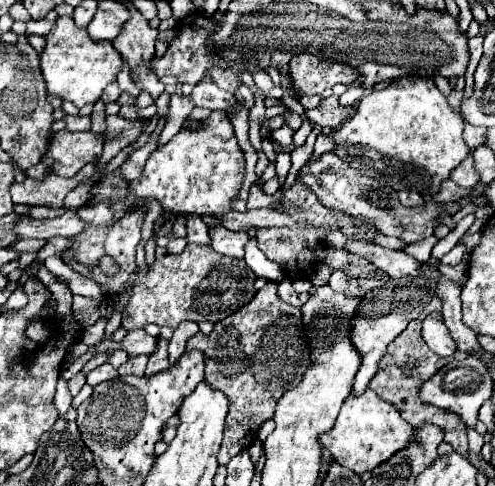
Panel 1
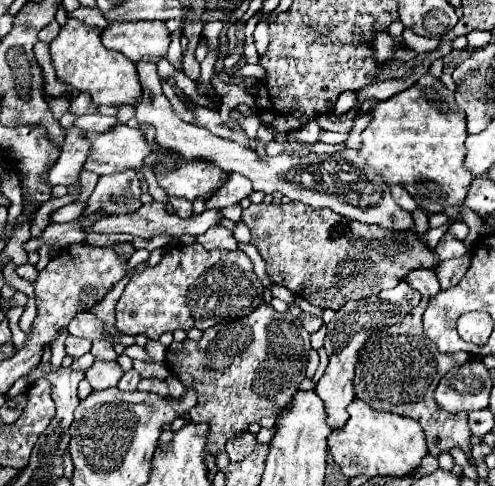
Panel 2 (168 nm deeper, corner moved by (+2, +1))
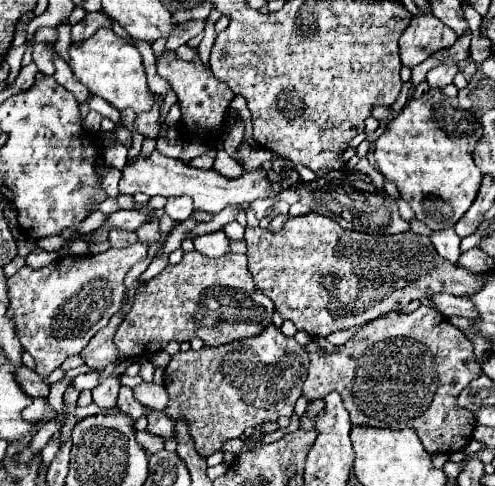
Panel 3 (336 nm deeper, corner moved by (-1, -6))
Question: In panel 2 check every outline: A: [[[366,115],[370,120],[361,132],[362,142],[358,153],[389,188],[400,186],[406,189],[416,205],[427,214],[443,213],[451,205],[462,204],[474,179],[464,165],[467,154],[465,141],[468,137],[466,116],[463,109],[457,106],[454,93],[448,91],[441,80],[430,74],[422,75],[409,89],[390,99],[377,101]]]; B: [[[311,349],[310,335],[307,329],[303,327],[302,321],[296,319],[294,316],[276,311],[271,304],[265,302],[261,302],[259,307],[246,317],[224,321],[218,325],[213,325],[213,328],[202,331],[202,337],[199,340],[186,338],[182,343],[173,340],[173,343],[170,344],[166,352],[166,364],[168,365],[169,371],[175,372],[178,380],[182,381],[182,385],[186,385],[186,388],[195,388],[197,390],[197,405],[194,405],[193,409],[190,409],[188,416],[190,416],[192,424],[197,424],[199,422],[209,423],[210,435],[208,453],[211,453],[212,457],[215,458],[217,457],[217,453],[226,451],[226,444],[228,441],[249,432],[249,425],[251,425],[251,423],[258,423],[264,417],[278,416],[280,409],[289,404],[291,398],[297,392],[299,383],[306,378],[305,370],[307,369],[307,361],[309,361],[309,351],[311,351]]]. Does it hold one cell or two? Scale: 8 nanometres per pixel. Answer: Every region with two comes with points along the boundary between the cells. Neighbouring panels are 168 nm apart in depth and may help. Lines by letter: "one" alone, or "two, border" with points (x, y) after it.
A: one
B: one

